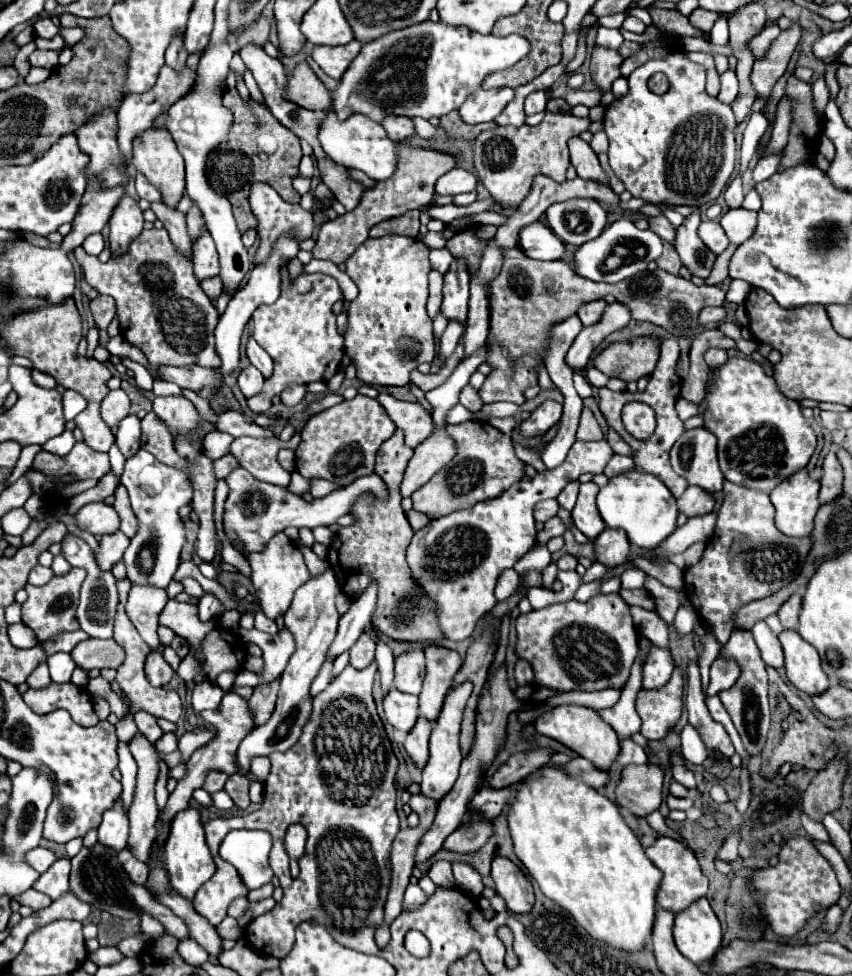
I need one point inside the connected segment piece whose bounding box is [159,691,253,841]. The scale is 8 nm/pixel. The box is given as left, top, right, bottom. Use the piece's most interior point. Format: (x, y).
(232, 720)

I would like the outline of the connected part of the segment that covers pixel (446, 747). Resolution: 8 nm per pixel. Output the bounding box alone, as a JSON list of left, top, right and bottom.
[421,683,473,799]

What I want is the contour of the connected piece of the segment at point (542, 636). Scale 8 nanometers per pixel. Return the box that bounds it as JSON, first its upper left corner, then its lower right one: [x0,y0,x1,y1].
[515,593,637,691]

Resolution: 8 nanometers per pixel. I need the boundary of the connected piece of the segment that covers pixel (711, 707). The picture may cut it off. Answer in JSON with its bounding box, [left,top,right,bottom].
[704,692,761,768]

